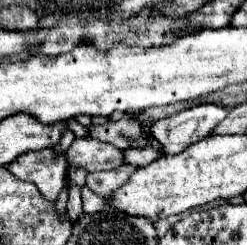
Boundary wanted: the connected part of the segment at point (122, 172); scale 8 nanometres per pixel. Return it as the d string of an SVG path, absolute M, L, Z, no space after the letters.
M122 165L110 171L96 171L96 173L88 173L86 177L86 185L90 187L92 193L100 195L106 203L108 199L112 199L112 193L122 187L128 177L132 175L132 165Z

